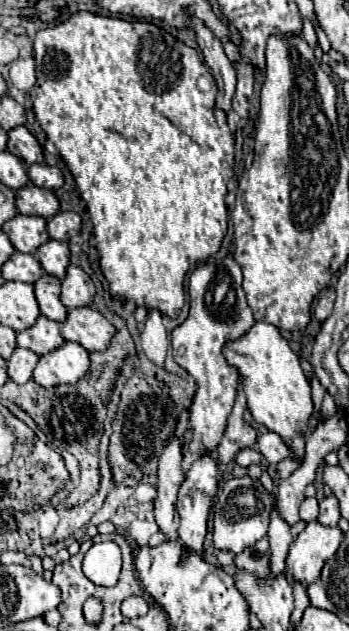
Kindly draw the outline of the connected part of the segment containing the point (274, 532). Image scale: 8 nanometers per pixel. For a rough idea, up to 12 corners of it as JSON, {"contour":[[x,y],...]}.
{"contour":[[271,513],[267,531],[271,543],[271,575],[285,571],[293,535],[289,525]]}

